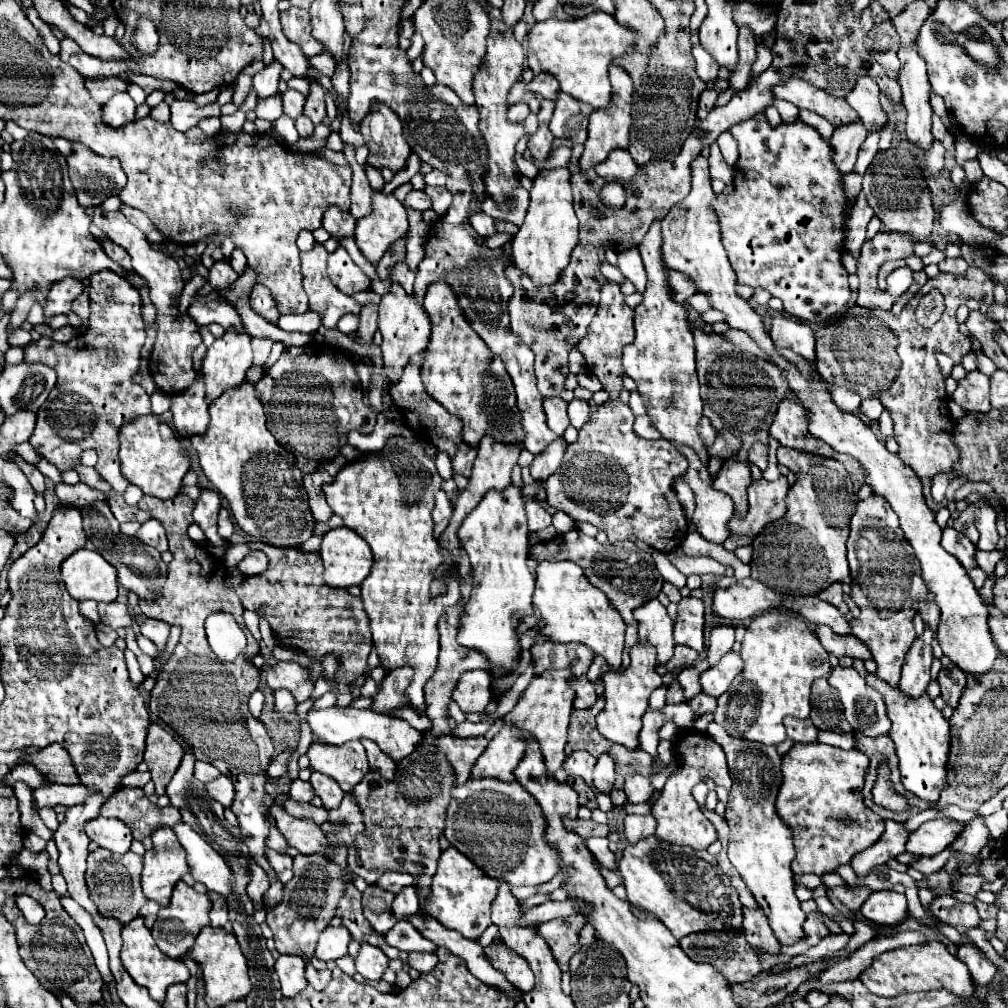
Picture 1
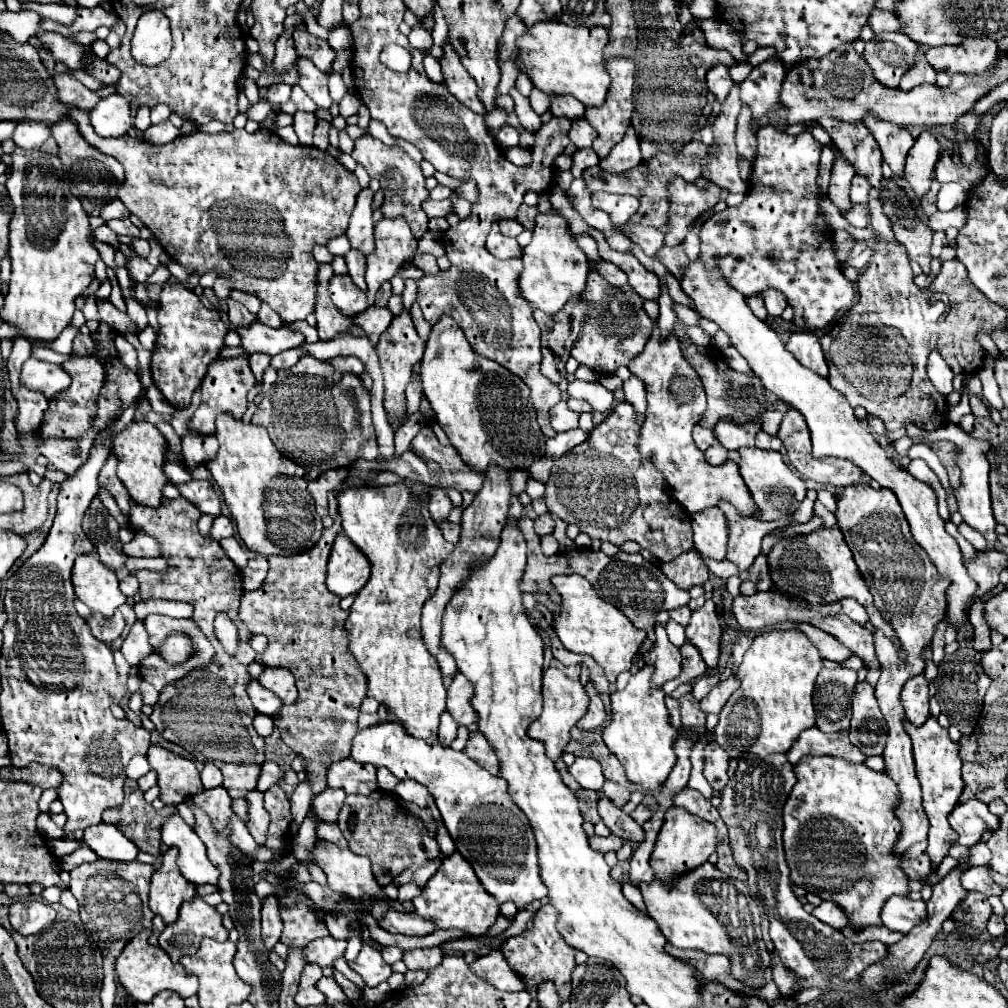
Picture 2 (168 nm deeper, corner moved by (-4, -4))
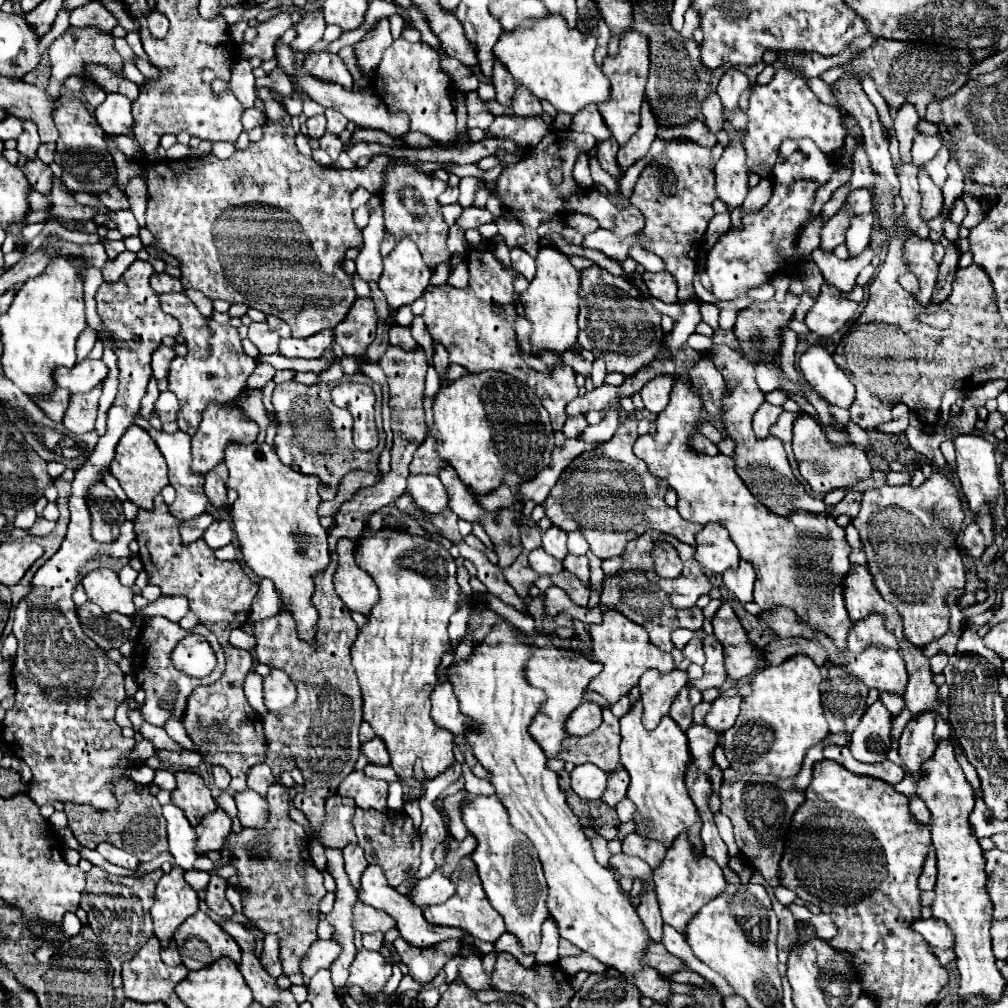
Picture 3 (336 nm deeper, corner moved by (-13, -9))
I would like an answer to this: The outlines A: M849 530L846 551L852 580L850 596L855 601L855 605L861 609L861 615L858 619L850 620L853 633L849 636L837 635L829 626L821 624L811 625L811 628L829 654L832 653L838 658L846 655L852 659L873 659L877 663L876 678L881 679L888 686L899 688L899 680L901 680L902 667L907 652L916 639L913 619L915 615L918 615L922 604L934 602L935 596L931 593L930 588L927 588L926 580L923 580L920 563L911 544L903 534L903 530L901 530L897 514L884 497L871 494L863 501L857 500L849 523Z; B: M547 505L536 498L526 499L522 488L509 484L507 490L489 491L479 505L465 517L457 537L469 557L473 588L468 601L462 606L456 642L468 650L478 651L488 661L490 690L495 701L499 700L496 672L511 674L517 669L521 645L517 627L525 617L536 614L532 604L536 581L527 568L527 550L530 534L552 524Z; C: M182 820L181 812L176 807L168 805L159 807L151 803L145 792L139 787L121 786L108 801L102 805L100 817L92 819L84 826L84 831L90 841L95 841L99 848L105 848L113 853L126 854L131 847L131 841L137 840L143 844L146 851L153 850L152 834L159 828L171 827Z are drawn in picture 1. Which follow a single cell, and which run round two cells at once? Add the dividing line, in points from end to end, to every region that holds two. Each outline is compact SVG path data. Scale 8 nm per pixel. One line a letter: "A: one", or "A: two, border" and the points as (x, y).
A: two, border (852, 634), (866, 647), (872, 658)
B: two, border (527, 499), (524, 508), (527, 528), (531, 532)
C: two, border (100, 816), (118, 818), (130, 830), (131, 836), (134, 839)

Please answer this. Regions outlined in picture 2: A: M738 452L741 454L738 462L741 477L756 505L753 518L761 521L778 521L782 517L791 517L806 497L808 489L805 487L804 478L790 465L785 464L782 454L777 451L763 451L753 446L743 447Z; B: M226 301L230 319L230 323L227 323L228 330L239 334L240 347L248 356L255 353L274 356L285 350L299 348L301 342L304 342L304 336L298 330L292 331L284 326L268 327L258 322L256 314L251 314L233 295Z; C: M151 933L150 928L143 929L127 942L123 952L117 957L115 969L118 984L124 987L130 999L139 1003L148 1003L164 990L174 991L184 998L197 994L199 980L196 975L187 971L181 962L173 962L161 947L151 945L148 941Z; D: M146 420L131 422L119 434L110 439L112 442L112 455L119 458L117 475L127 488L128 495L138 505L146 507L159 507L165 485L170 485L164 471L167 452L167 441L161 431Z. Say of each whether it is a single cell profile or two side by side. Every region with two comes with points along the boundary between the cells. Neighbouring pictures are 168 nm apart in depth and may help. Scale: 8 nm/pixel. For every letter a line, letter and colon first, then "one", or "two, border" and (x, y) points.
A: one
B: two, border (256, 320), (248, 325), (233, 325), (230, 321)
C: one
D: one

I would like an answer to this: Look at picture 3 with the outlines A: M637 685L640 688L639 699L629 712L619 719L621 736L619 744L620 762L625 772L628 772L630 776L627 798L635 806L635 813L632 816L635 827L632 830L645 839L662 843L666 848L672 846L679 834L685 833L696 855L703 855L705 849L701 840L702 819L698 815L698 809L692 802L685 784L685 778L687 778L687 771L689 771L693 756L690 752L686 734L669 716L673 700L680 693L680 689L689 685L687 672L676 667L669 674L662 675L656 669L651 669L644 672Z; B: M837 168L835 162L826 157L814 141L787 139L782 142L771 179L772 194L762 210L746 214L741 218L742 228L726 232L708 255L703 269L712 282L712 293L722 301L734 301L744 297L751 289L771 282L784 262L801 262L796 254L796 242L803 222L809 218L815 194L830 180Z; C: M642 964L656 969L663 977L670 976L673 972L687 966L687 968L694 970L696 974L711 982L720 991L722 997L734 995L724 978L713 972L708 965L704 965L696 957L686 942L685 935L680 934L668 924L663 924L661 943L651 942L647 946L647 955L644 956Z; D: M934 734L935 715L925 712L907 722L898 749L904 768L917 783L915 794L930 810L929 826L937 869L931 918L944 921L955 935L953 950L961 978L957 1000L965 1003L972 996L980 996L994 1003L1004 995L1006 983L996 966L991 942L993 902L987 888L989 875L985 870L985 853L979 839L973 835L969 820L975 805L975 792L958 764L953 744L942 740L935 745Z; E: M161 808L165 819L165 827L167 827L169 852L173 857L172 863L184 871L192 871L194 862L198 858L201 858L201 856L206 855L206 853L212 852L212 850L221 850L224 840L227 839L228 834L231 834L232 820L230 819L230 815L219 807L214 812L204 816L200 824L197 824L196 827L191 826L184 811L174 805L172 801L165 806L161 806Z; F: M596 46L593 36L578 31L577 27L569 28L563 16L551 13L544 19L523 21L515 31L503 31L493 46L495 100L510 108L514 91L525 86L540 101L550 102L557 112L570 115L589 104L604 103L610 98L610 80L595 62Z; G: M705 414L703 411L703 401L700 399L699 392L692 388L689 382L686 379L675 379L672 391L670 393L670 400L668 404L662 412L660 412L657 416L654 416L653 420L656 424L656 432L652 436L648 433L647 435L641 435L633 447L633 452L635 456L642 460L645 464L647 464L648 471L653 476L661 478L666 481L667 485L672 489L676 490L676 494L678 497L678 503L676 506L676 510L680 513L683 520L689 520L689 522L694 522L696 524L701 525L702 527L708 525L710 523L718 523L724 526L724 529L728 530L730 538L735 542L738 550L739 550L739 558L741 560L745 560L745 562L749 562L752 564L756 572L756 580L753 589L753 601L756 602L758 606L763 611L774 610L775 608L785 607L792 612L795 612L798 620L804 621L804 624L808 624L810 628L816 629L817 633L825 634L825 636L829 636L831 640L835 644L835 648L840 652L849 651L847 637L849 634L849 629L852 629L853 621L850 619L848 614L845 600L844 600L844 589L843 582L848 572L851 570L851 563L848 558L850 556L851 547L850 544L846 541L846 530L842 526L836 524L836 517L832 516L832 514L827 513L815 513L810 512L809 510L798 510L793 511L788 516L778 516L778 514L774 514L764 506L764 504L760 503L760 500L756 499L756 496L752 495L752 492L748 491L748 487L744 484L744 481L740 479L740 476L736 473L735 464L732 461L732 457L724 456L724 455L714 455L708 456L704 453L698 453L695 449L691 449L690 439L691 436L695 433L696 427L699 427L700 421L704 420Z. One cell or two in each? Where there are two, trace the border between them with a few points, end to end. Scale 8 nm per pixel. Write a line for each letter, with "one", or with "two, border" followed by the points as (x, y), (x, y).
A: two, border (639, 698), (642, 707), (641, 723), (647, 729), (654, 728), (668, 715)
B: one
C: two, border (661, 942), (667, 951), (678, 957), (686, 965)
D: two, border (937, 745), (932, 754), (922, 764), (923, 768), (917, 783)
E: two, border (195, 827), (195, 847), (202, 855)
F: two, border (495, 61), (499, 62), (518, 85)
G: one

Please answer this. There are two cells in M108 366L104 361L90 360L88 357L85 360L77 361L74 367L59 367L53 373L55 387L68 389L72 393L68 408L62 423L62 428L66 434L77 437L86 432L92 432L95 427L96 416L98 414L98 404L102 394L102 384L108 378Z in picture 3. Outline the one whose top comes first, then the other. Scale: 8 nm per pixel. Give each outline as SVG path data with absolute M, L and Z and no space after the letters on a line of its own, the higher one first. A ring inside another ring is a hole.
M85 360L77 361L74 367L59 367L53 373L55 387L68 389L70 393L86 393L95 386L102 385L108 378L108 366L104 361Z
M99 385L86 393L72 393L62 423L66 434L77 437L94 430L102 389Z

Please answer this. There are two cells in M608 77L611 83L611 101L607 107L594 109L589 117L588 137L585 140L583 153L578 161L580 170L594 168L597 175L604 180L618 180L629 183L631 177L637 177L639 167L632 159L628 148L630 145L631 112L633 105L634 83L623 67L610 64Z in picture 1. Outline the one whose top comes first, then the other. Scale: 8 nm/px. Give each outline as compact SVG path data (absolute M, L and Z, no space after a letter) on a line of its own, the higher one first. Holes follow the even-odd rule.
M610 64L608 77L611 83L611 101L607 107L594 109L589 117L588 137L583 153L578 161L580 170L595 168L602 163L614 149L628 149L630 145L631 112L633 105L634 83L623 67Z
M614 149L602 163L595 165L594 171L597 175L604 177L604 180L618 180L619 182L629 183L631 177L637 177L639 167L632 159L628 149Z

